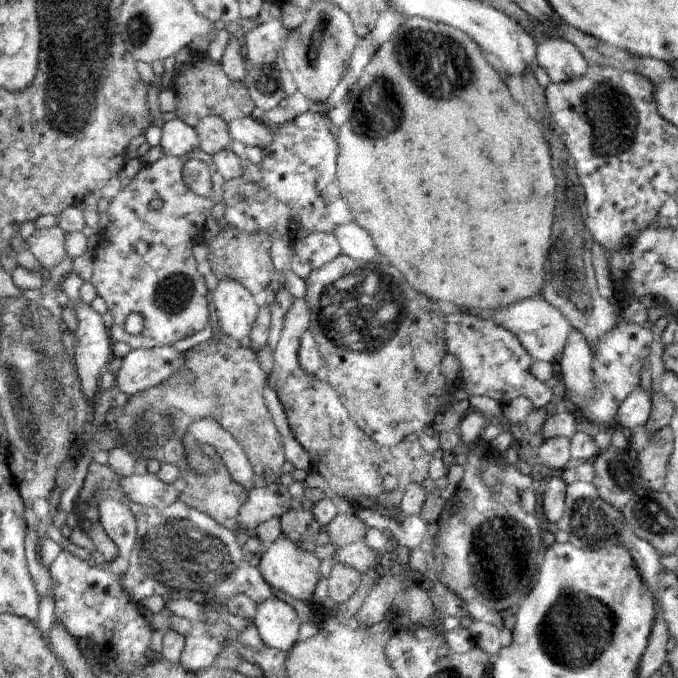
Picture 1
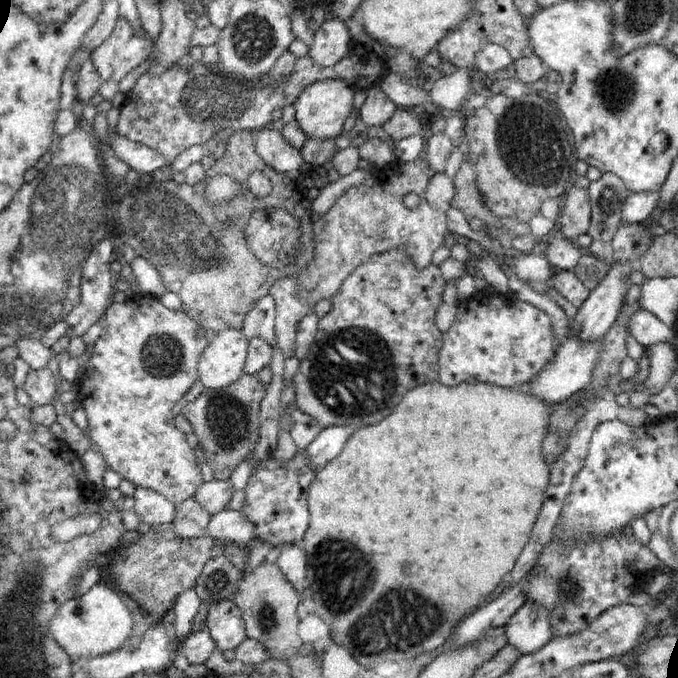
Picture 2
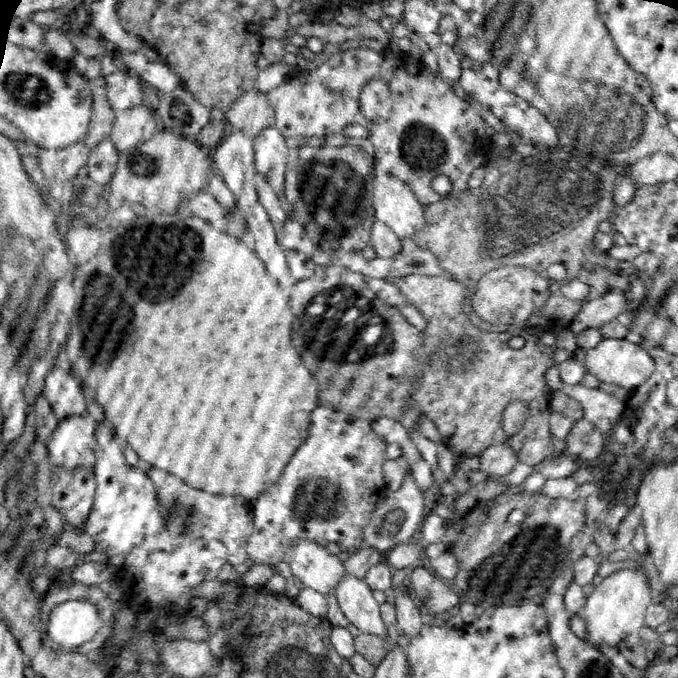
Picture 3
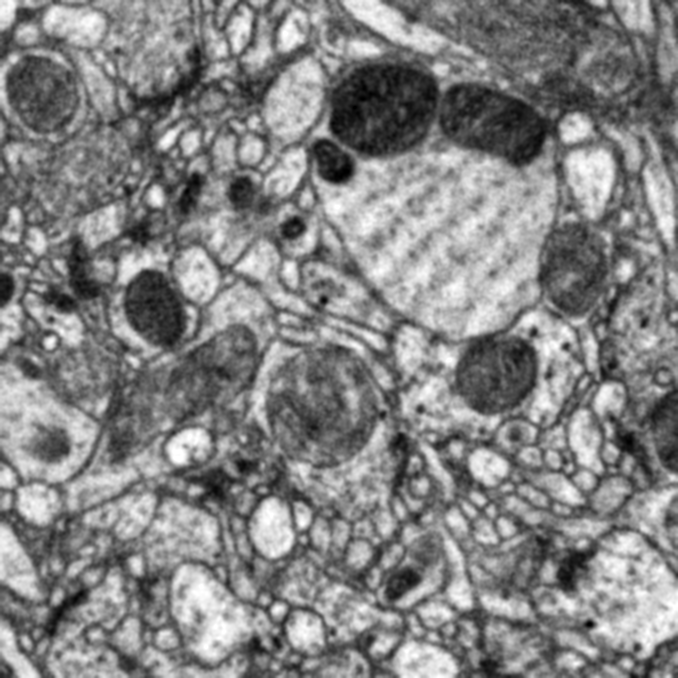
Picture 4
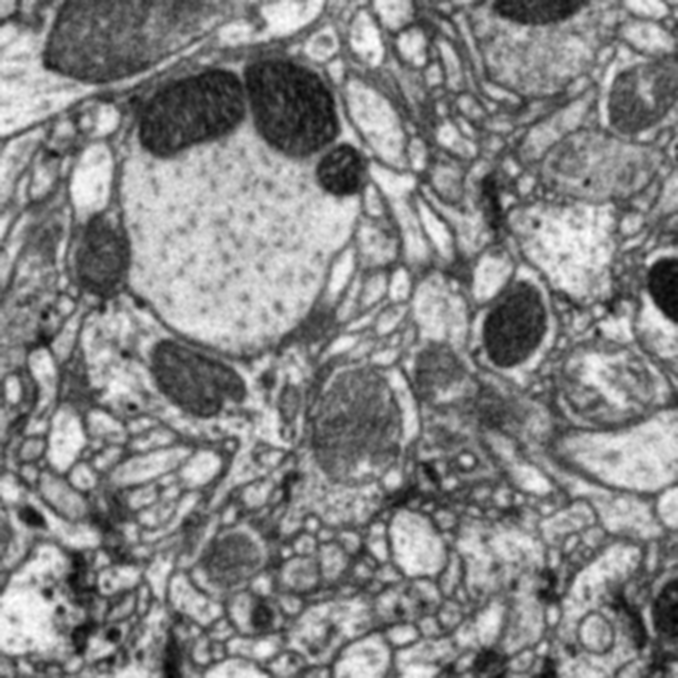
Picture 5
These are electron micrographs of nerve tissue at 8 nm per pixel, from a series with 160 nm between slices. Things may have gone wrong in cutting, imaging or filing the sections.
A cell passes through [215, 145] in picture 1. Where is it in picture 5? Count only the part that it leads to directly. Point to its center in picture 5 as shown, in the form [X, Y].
[445, 177]

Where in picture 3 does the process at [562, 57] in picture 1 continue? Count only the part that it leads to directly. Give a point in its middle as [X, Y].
[72, 441]

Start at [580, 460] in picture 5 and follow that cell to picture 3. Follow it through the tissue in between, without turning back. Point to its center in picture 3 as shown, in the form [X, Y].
[554, 51]

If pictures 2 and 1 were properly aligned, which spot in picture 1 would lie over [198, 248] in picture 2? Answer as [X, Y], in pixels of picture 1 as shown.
[184, 406]

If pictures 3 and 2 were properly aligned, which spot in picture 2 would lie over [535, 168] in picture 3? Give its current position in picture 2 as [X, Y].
[139, 249]

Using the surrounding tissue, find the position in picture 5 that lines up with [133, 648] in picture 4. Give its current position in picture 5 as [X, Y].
[549, 658]

